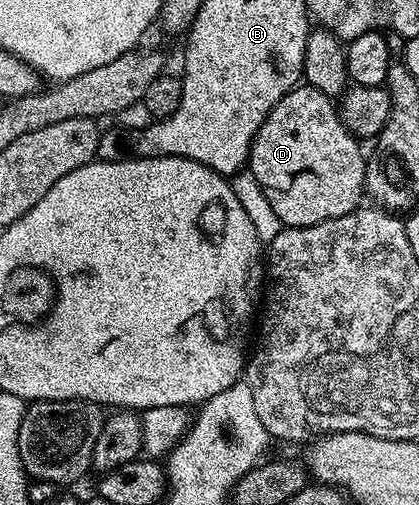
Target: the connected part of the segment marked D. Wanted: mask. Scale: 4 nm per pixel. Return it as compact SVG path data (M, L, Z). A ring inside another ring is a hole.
M299 84L260 124L250 145L248 172L256 176L283 227L320 224L359 209L363 201L368 158L358 146L359 139L344 125L332 99L316 88Z

